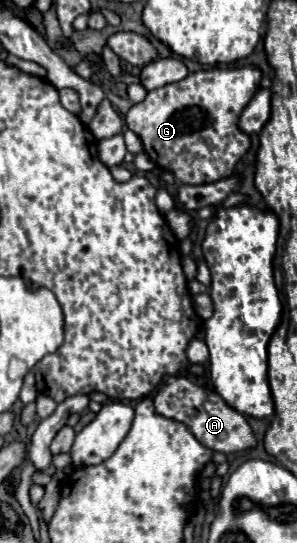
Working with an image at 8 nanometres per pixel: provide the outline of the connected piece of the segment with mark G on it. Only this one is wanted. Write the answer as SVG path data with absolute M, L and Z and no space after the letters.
M258 67L196 71L180 83L148 91L146 99L132 105L126 125L144 145L154 165L168 169L186 185L214 183L232 175L238 159L248 151L250 139L238 129L238 115L258 91Z

